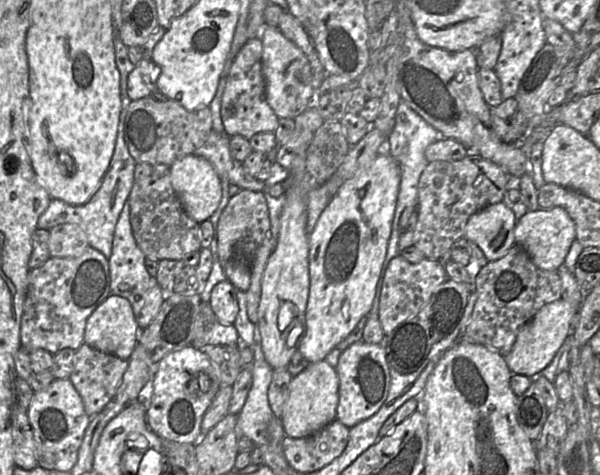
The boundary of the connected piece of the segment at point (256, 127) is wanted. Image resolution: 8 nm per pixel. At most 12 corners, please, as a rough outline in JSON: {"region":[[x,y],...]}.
{"region":[[262,42],[234,57],[220,112],[224,132],[249,140],[274,133]]}

